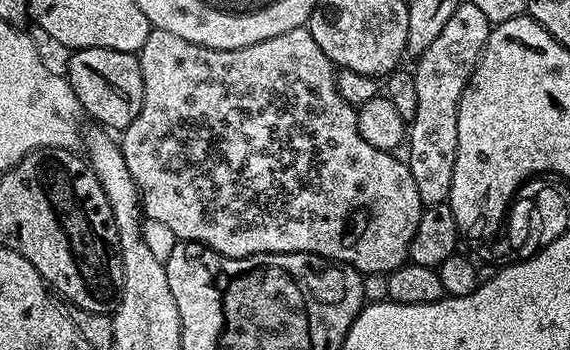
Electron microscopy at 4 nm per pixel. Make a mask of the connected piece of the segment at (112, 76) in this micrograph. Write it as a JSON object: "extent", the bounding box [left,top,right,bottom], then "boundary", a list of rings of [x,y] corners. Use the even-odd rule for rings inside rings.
{"extent":[64,48,144,131],"boundary":[[[84,48],[73,51],[69,57],[64,74],[83,111],[107,131],[126,130],[144,104],[144,76],[140,76],[137,54],[116,52],[112,48]]]}

